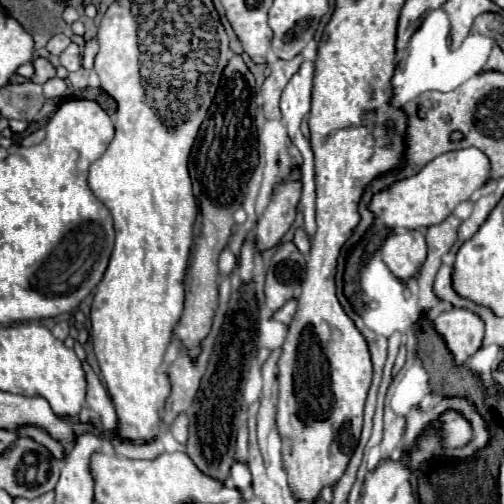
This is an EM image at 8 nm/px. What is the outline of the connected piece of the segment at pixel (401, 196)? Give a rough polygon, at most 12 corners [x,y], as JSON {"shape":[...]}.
{"shape":[[476,148],[446,152],[376,192],[388,228],[444,222],[488,180]]}

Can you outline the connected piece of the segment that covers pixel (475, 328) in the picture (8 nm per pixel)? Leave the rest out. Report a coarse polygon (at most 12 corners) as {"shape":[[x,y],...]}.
{"shape":[[462,308],[442,312],[432,328],[458,368],[480,348],[484,324]]}

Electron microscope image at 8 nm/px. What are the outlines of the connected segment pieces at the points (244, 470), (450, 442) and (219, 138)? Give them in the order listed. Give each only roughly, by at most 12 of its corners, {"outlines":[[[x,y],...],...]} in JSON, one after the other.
{"outlines":[[[234,462],[228,478],[230,488],[242,494],[250,486],[248,466]],[[456,412],[442,418],[442,442],[464,446],[472,438],[470,424]],[[232,56],[190,154],[200,214],[174,336],[200,352],[218,256],[258,166],[254,76]]]}

